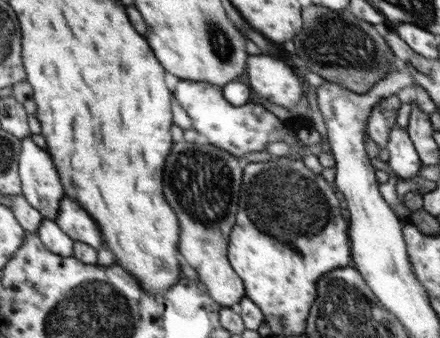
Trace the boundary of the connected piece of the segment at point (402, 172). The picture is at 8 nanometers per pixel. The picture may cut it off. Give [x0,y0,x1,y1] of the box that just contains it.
[386,125,423,178]

